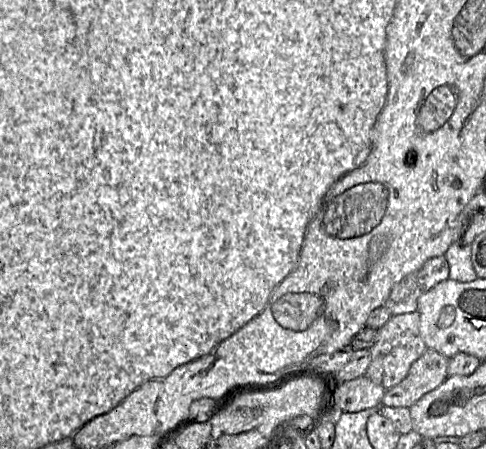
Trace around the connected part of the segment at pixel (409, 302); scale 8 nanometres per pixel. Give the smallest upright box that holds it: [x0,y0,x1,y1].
[384,256,449,316]

